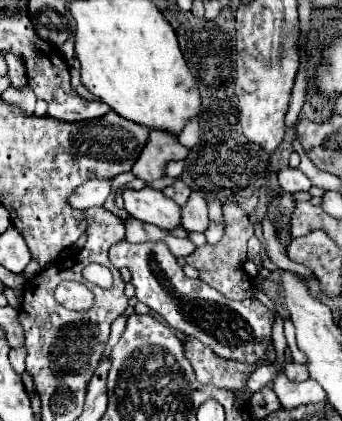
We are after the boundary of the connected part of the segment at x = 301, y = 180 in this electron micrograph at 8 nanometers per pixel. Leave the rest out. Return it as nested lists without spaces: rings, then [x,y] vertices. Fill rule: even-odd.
[[[284,165],[278,173],[278,179],[280,179],[280,187],[286,191],[286,193],[294,193],[294,191],[308,191],[312,187],[310,179],[300,171],[300,169],[294,169],[290,165]]]

